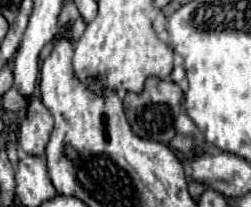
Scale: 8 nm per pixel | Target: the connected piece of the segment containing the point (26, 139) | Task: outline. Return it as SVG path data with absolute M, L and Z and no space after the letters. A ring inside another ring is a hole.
M39 98L29 100L27 118L21 122L21 128L19 128L19 146L27 154L43 156L51 128L53 128L53 118L43 106L43 102Z

